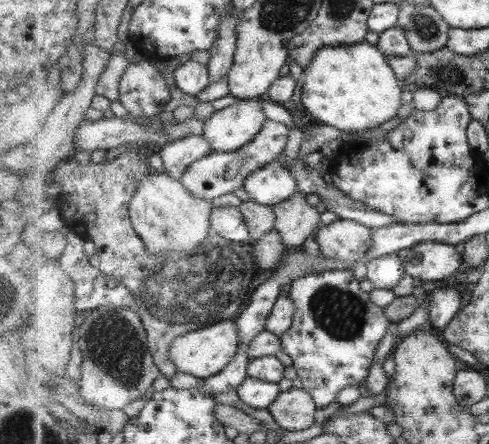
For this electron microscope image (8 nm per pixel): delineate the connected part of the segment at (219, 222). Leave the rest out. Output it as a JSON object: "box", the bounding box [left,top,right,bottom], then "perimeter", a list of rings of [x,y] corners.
{"box":[212,207,249,242],"perimeter":[[[217,207],[212,211],[212,227],[230,242],[249,240],[249,228],[239,207]]]}

